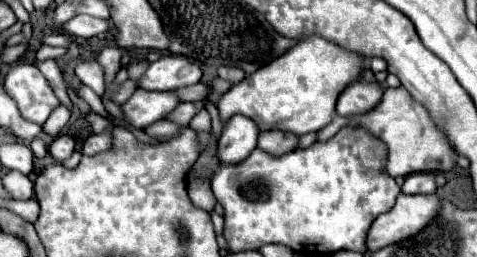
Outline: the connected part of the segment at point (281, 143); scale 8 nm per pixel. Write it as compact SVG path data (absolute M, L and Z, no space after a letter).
M261 133L259 139L257 139L257 149L273 155L273 157L279 157L279 155L285 155L289 151L293 151L297 145L297 137L295 135L277 135L275 133Z

